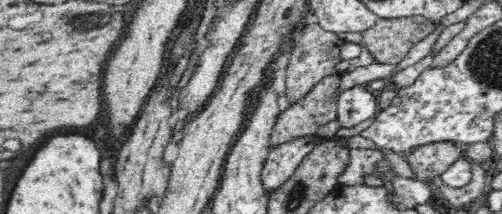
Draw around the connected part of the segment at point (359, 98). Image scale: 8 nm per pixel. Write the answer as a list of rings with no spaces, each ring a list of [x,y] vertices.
[[[356,86],[341,92],[338,98],[338,117],[341,128],[351,128],[377,112],[377,95],[367,86]]]

